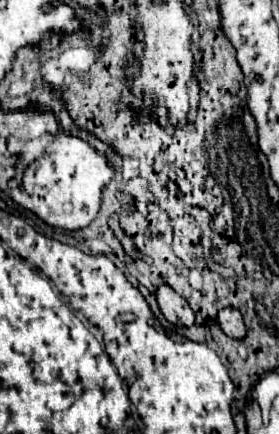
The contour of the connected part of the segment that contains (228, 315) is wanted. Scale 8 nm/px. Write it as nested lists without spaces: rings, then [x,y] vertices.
[[[223,308],[217,316],[217,322],[221,326],[221,330],[229,336],[229,338],[235,338],[235,340],[241,340],[247,332],[245,324],[243,324],[243,318],[241,318],[241,312],[235,310],[235,308]]]

